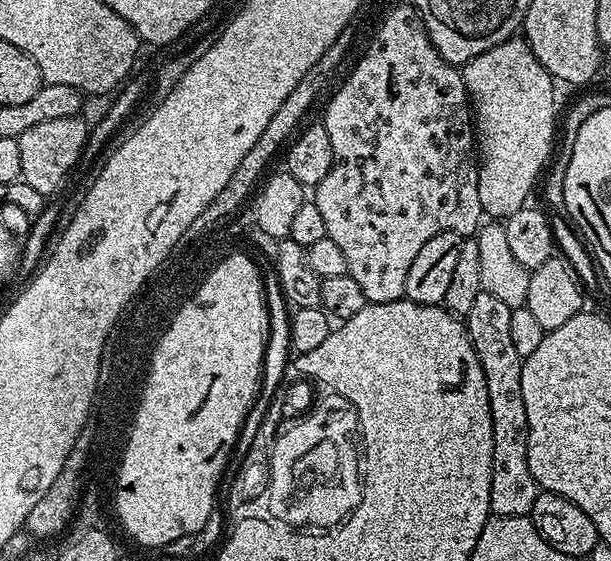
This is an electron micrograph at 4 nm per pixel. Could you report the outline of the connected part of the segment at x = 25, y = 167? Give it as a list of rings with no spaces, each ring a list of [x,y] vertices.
[[[79,115],[66,118],[54,118],[51,122],[38,122],[38,126],[30,126],[30,130],[23,132],[18,138],[18,151],[22,158],[22,170],[20,171],[23,183],[29,184],[34,190],[38,190],[41,198],[48,198],[51,192],[60,188],[60,183],[71,174],[80,163],[80,155],[84,144],[87,142],[90,129],[89,121],[80,120]]]

